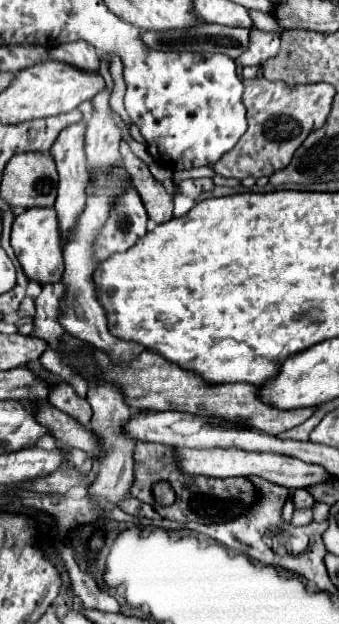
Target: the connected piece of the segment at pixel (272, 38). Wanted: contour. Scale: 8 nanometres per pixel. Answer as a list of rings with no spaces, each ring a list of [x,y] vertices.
[[[252,27],[252,43],[244,55],[236,59],[238,67],[250,67],[250,65],[262,65],[266,59],[278,55],[280,51],[280,37],[278,33],[264,33]]]

